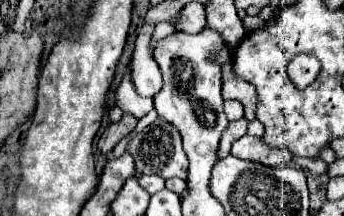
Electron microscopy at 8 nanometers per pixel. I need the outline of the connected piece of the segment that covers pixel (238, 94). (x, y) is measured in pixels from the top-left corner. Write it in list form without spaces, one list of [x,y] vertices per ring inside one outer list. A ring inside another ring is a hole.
[[[232,60],[224,62],[222,64],[222,97],[226,99],[237,99],[242,103],[244,108],[246,108],[246,119],[248,119],[248,114],[255,111],[257,96],[256,90],[252,84],[244,82],[242,78],[236,78],[236,74],[232,74]],[[248,103],[254,103],[251,108]]]

